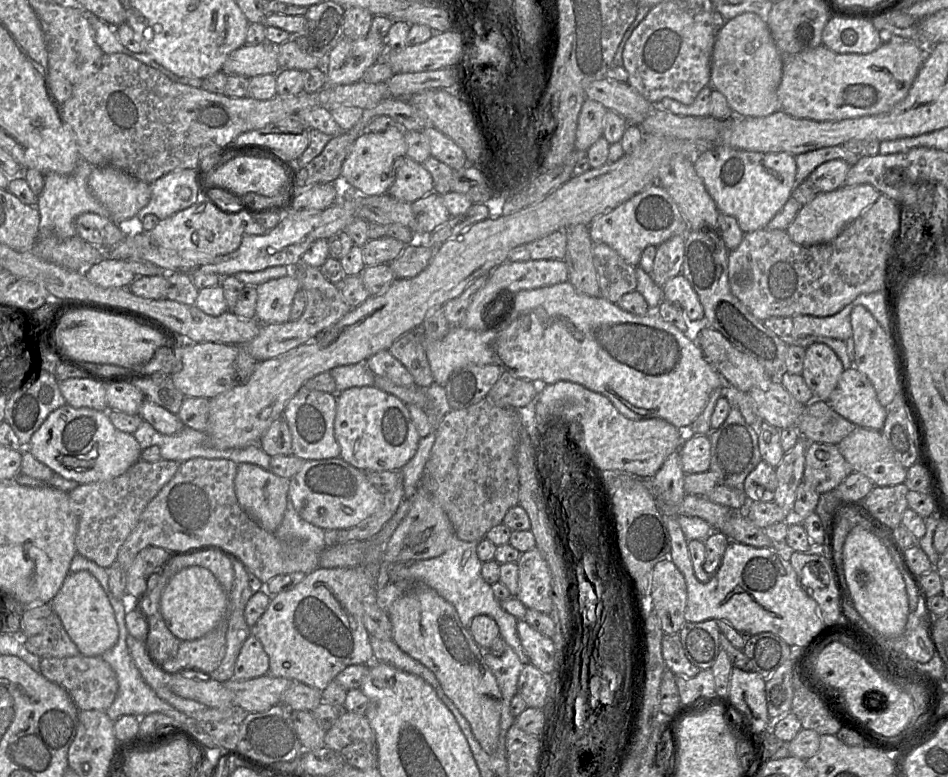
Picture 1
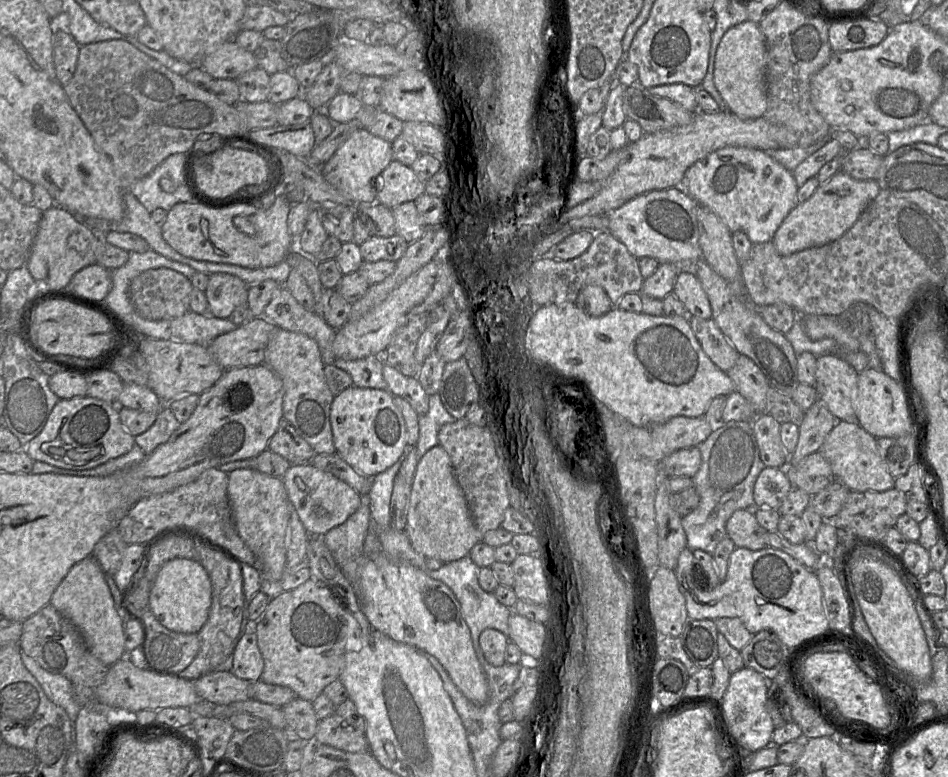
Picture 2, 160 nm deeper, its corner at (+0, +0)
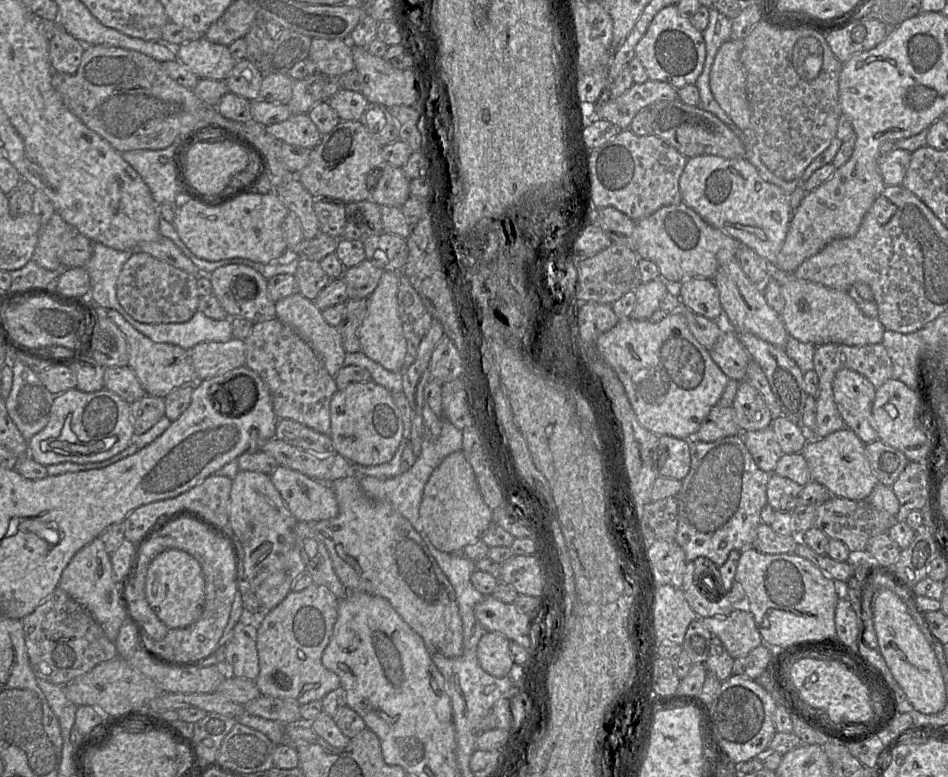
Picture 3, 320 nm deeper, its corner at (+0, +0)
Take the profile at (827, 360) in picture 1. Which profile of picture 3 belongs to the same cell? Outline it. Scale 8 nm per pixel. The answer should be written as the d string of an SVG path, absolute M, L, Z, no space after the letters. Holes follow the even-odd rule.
M851 369L839 370L833 379L834 401L845 426L864 444L878 439L872 419L875 387L860 373Z

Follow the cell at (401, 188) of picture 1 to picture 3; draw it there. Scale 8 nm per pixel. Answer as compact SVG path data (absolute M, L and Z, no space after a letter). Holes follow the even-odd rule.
M385 161L367 175L370 199L379 206L402 207L411 196L410 181L402 168Z

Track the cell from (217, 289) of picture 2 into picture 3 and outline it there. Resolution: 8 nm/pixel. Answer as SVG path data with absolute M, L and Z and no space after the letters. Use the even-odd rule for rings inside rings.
M231 264L214 270L210 275L213 295L228 317L243 317L253 324L275 318L275 302L267 293L267 282L262 274L244 264Z

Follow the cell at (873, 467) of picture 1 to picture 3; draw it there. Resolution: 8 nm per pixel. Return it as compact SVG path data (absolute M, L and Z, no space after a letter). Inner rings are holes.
M844 427L822 439L810 439L800 452L808 465L812 481L823 485L834 497L850 500L866 500L878 485L865 452L865 446L859 437Z

